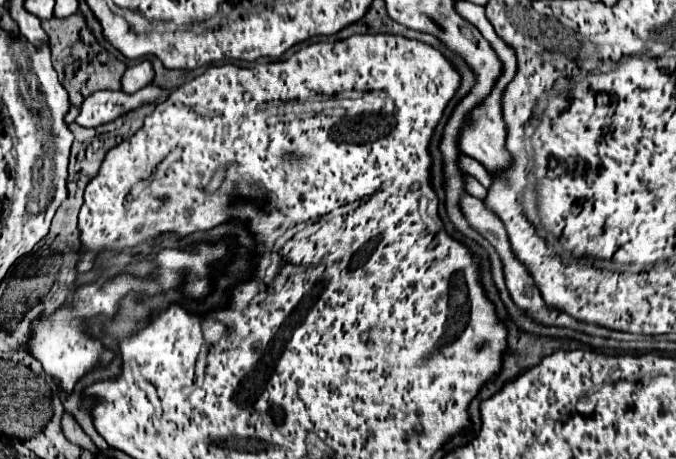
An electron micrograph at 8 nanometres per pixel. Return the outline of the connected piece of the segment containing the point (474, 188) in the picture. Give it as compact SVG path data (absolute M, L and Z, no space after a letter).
M465 174L465 187L467 193L480 200L484 200L487 190L471 175Z

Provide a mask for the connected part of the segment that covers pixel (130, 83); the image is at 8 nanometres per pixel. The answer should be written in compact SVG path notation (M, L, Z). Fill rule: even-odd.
M146 59L146 61L126 69L126 73L122 77L122 91L136 93L138 89L146 87L152 81L154 81L154 69L152 69L152 63Z

